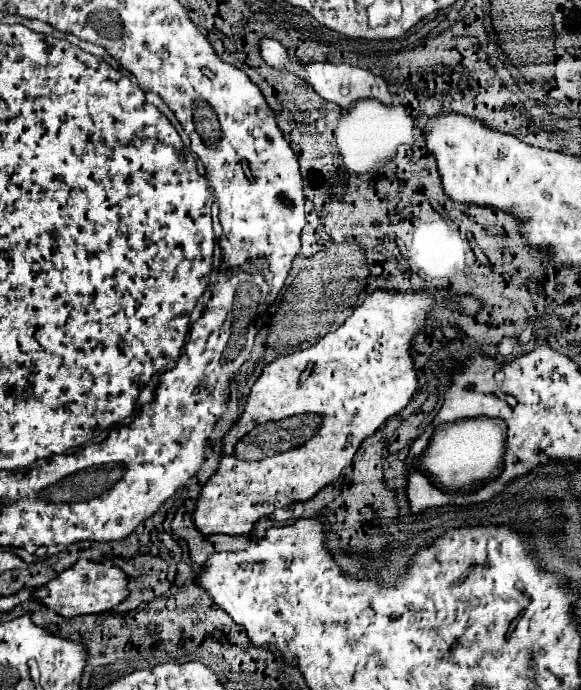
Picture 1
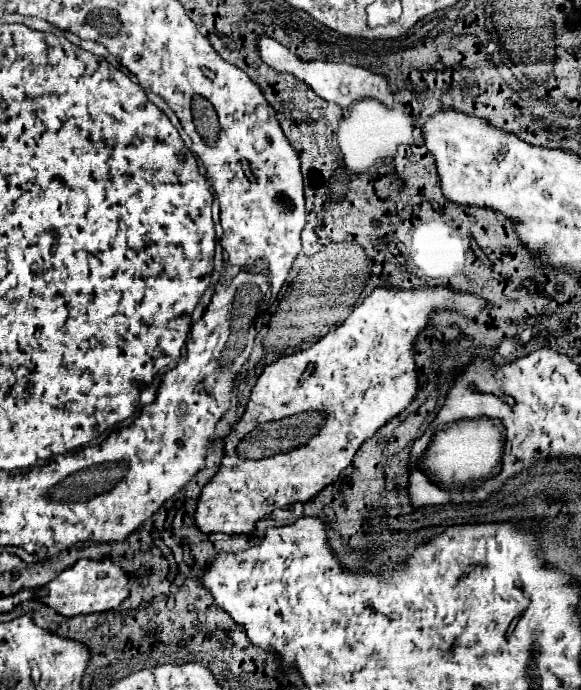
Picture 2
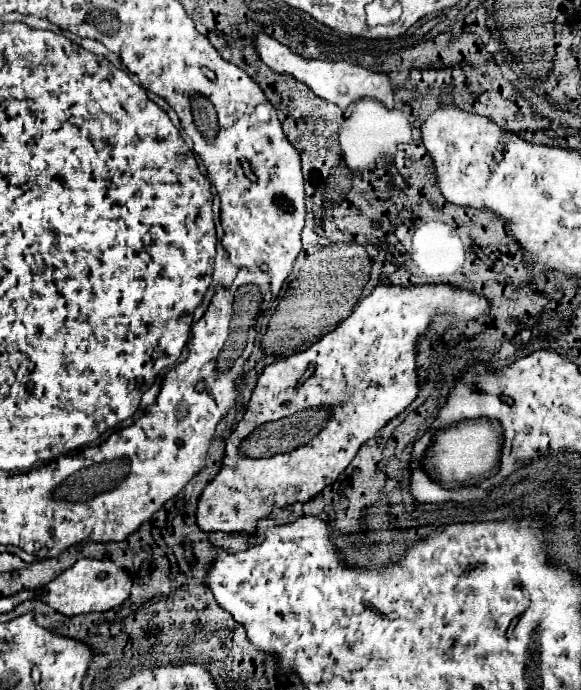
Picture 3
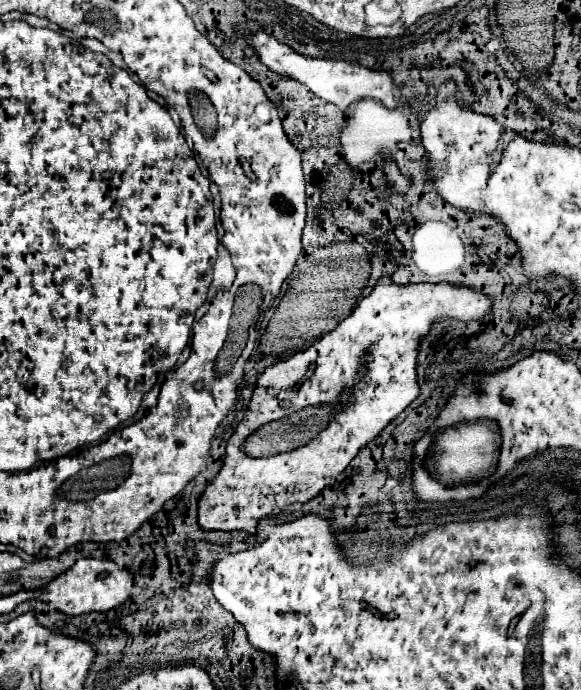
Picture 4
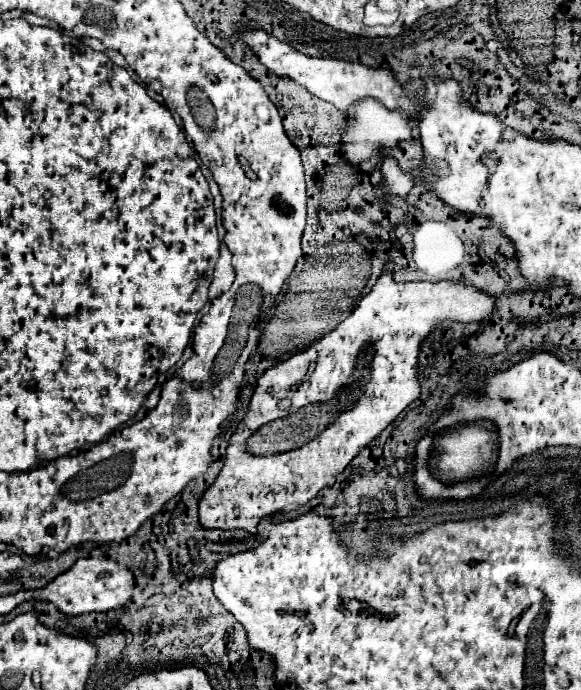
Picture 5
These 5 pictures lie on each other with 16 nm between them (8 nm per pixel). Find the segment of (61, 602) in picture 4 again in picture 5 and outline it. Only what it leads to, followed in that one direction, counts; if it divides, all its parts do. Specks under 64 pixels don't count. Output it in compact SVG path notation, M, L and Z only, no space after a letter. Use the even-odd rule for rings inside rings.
M80 558L70 570L56 576L44 588L36 590L42 600L52 602L60 612L76 616L86 612L108 612L124 606L132 598L134 576L130 568L120 566L108 558Z

